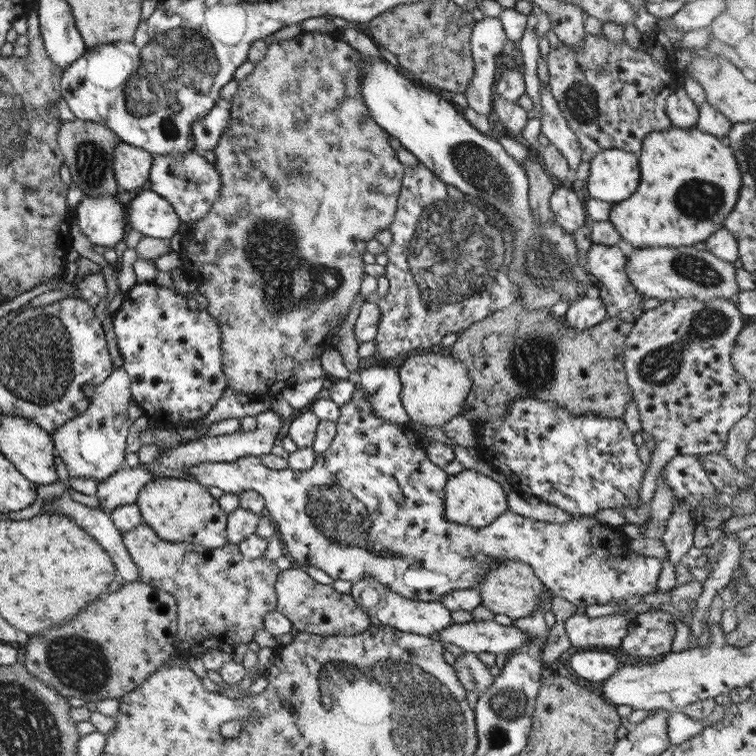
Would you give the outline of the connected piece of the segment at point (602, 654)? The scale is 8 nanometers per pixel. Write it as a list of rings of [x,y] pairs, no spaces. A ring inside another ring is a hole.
[[[599,649],[575,650],[566,658],[571,671],[579,678],[596,683],[615,674],[621,666],[613,654]]]

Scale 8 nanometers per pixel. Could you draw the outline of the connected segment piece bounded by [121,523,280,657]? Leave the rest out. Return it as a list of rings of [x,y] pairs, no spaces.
[[[145,524],[121,534],[125,550],[139,572],[139,582],[169,592],[177,604],[175,651],[183,657],[199,657],[209,650],[231,656],[237,644],[252,641],[263,630],[263,616],[276,608],[275,580],[280,570],[263,555],[246,559],[237,544],[205,548],[193,543],[161,540]]]

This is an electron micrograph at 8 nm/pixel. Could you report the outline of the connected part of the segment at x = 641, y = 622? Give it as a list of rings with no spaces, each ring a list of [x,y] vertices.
[[[651,608],[634,614],[619,646],[625,655],[660,660],[671,652],[675,626],[672,615]]]

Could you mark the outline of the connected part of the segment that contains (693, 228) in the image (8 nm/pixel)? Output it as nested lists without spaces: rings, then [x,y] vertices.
[[[670,125],[668,129],[645,135],[636,155],[639,168],[637,189],[626,200],[613,204],[608,215],[608,222],[619,233],[621,240],[635,249],[693,247],[695,243],[704,243],[709,235],[722,228],[723,220],[737,201],[740,186],[737,161],[723,139],[696,126],[683,129]]]

